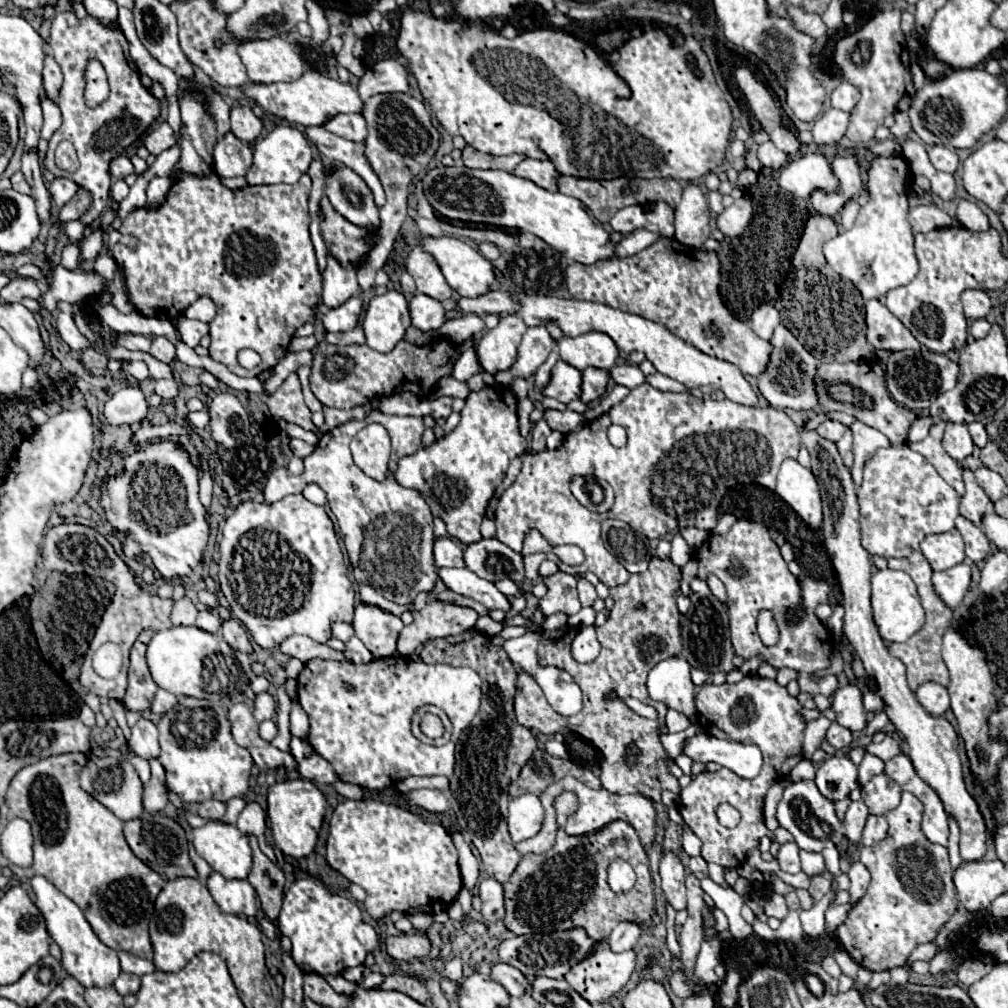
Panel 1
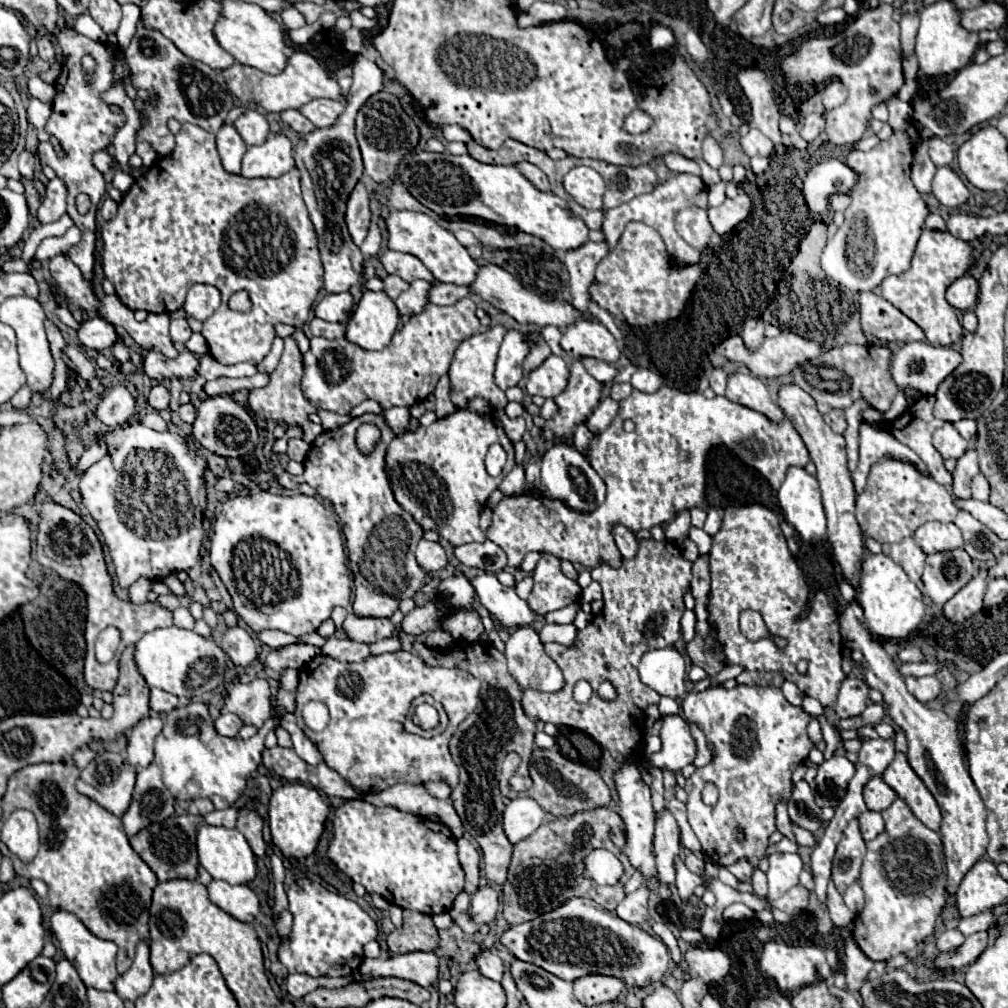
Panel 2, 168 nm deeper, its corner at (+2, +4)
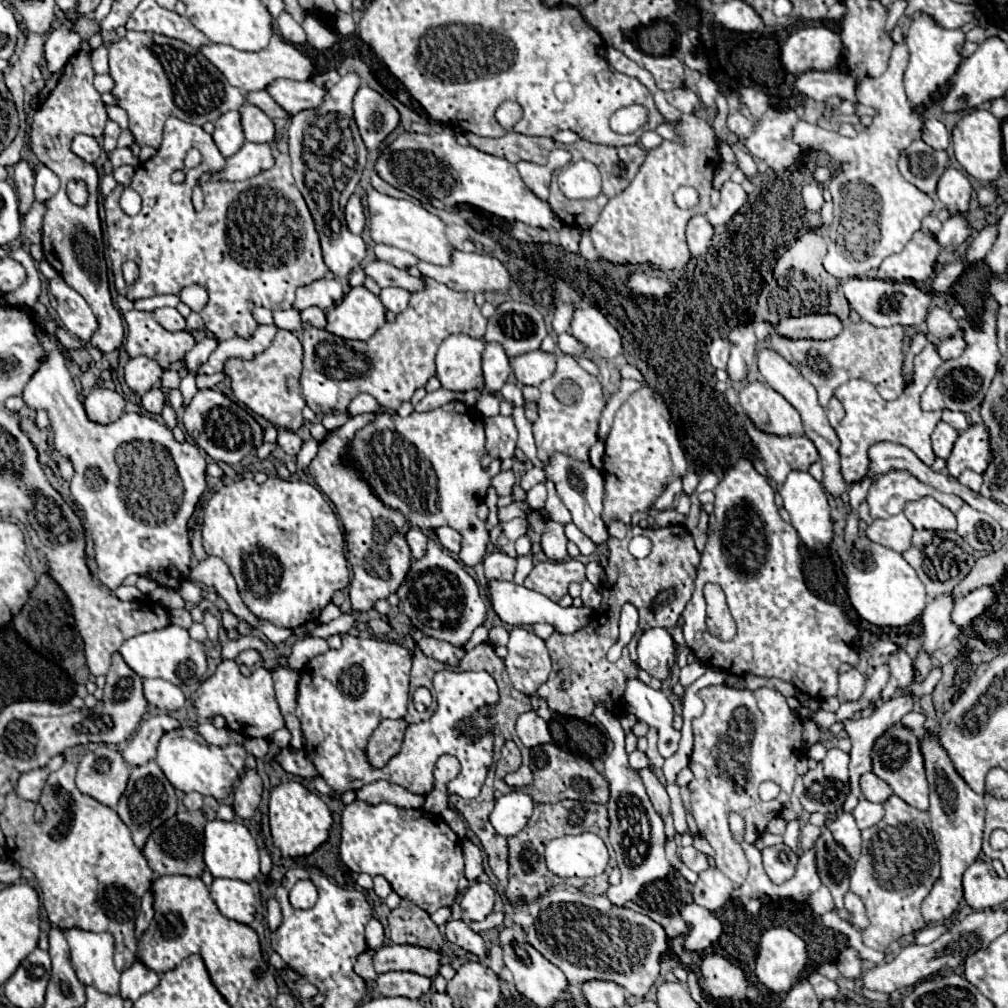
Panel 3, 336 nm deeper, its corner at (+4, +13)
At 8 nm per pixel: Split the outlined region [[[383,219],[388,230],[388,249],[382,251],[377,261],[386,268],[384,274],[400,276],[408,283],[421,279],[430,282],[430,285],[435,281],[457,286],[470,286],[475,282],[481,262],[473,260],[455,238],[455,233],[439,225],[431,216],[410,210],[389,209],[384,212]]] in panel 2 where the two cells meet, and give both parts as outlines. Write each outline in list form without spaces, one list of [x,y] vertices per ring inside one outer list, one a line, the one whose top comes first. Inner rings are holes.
[[[389,209],[384,212],[383,219],[388,230],[388,249],[416,256],[432,272],[435,281],[457,286],[470,286],[475,282],[481,262],[473,260],[467,249],[455,238],[455,233],[439,225],[431,216],[410,210]]]
[[[386,249],[377,261],[382,262],[382,266],[386,268],[384,274],[400,276],[405,282],[411,283],[419,279],[430,282],[430,285],[435,282],[432,272],[412,254]]]

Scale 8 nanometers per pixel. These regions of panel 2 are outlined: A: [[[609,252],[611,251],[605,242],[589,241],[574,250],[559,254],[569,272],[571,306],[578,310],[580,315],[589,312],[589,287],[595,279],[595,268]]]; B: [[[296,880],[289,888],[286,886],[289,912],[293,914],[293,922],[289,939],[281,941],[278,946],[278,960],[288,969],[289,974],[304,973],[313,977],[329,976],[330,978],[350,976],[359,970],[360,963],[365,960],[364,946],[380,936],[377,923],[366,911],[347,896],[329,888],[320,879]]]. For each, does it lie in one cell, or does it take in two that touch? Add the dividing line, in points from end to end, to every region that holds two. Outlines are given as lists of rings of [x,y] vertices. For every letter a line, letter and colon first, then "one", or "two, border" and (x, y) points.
A: one
B: one

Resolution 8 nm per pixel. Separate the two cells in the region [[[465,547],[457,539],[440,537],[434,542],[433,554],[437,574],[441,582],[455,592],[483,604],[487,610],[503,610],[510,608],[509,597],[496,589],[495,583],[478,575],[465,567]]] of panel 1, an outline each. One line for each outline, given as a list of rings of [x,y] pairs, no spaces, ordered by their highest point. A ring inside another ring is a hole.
[[[440,537],[434,542],[433,554],[437,568],[463,568],[465,547],[457,539]]]
[[[468,567],[463,568],[437,568],[437,574],[441,582],[455,592],[476,602],[483,604],[487,610],[503,610],[505,613],[510,608],[509,597],[496,589],[495,583],[470,571]]]

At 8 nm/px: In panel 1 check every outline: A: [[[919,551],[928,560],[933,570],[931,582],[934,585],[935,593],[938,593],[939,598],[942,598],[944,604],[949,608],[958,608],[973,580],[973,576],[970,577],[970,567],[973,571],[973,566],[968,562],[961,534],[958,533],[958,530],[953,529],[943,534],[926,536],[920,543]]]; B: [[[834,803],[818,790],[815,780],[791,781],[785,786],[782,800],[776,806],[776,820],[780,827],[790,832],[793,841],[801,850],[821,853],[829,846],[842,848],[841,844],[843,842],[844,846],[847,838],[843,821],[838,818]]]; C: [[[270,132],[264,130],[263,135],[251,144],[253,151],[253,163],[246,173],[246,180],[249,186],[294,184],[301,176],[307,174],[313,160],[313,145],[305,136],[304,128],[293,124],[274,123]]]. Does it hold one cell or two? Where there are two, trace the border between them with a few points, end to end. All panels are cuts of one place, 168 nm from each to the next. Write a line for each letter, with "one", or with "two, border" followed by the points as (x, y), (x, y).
A: two, border (967, 561), (951, 565), (947, 569), (933, 571)
B: one
C: one

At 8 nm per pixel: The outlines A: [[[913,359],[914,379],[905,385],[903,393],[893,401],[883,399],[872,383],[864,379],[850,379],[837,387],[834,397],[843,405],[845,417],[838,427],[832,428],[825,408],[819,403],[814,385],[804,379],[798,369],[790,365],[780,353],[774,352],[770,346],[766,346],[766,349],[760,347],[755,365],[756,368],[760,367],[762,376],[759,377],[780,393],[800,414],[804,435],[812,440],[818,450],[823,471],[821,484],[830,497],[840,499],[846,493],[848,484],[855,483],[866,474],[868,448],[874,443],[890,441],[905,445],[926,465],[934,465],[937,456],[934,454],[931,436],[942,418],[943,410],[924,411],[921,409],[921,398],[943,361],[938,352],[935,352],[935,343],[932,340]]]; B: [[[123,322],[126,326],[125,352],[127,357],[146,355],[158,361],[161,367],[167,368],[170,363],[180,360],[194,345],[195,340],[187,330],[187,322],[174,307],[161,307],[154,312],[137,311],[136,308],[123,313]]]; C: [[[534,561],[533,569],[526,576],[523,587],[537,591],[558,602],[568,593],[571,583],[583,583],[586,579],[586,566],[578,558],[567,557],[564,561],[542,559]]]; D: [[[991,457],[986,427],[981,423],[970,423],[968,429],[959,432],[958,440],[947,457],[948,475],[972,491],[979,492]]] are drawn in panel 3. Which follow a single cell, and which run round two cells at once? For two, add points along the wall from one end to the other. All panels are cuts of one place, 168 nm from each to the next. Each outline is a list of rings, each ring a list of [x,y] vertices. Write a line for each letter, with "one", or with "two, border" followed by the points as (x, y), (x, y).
A: two, border (835, 428), (839, 439), (840, 471), (848, 483)
B: two, border (154, 312), (154, 317), (167, 330), (186, 330)
C: one
D: two, border (982, 474), (967, 468), (957, 479)

